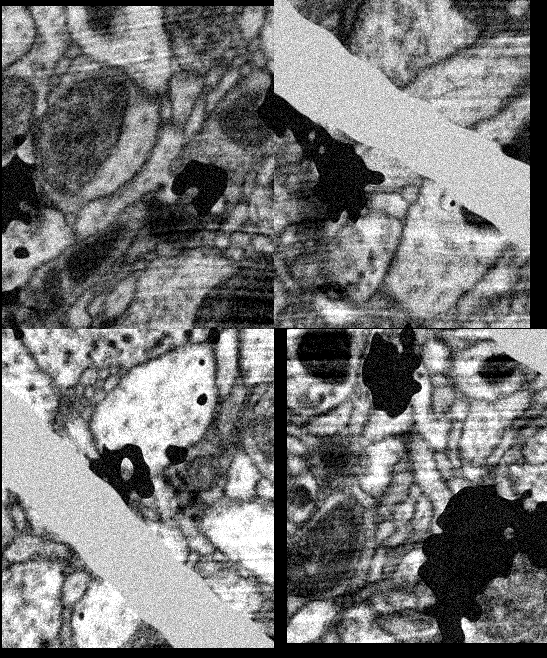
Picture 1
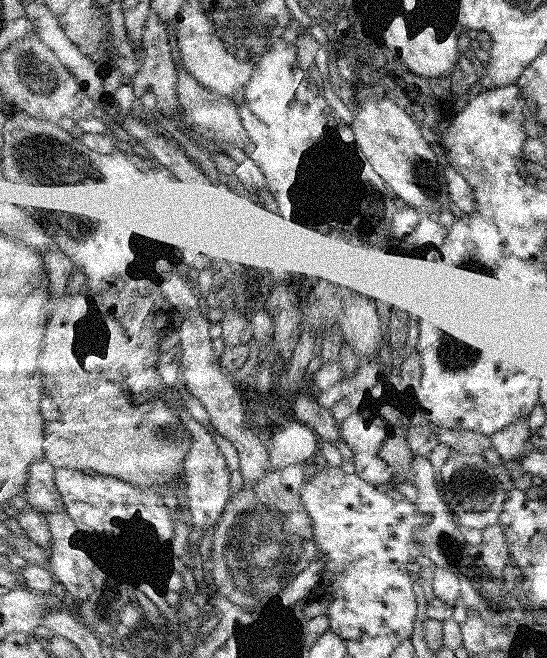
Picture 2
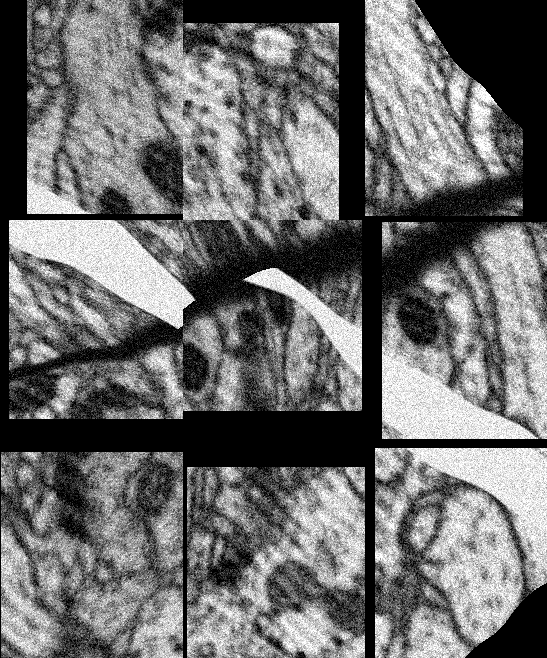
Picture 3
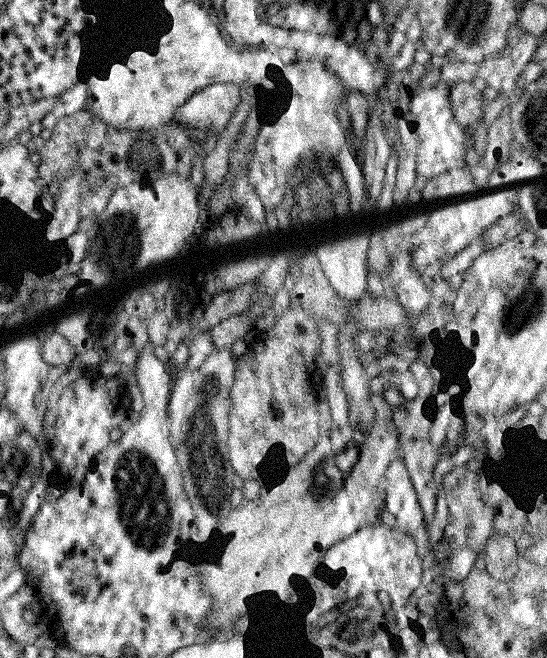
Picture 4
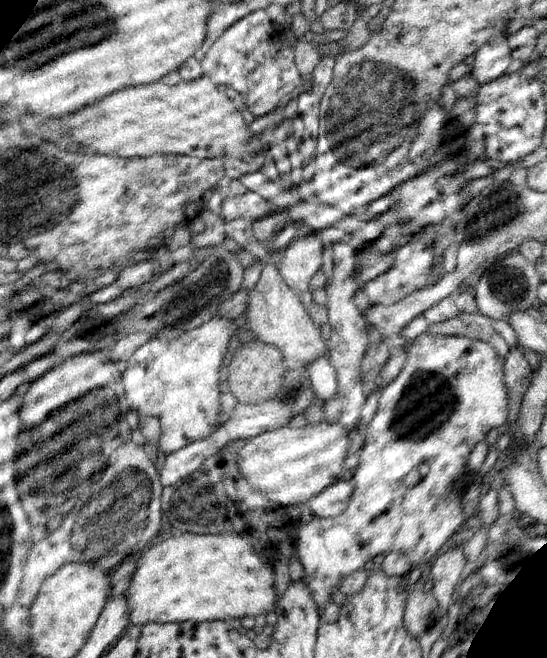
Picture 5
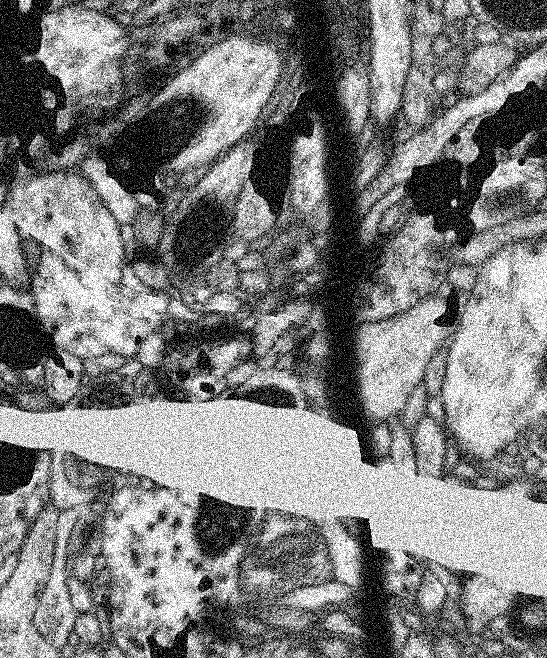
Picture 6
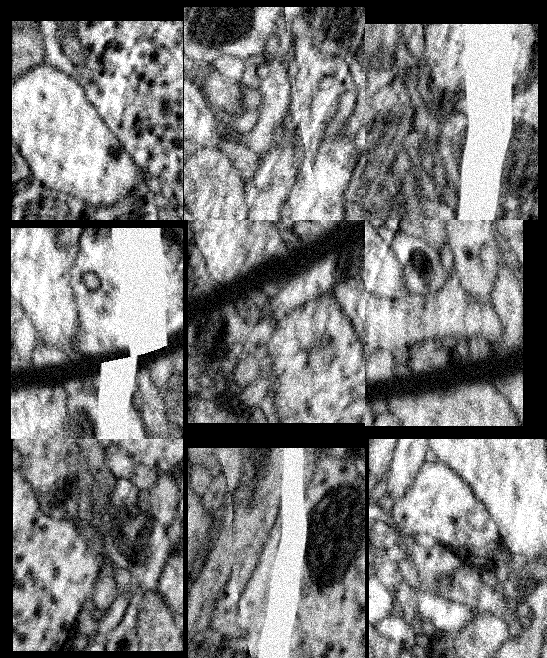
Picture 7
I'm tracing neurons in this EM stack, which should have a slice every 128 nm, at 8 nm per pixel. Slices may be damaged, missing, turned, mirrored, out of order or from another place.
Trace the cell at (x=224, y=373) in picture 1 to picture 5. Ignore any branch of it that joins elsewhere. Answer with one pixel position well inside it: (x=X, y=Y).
(x=113, y=622)

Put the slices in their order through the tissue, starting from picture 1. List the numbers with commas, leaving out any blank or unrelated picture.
1, 5, 2, 6, 7, 4, 3

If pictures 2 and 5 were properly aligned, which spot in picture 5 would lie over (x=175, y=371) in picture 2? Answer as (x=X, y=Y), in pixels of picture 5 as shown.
(x=218, y=192)

